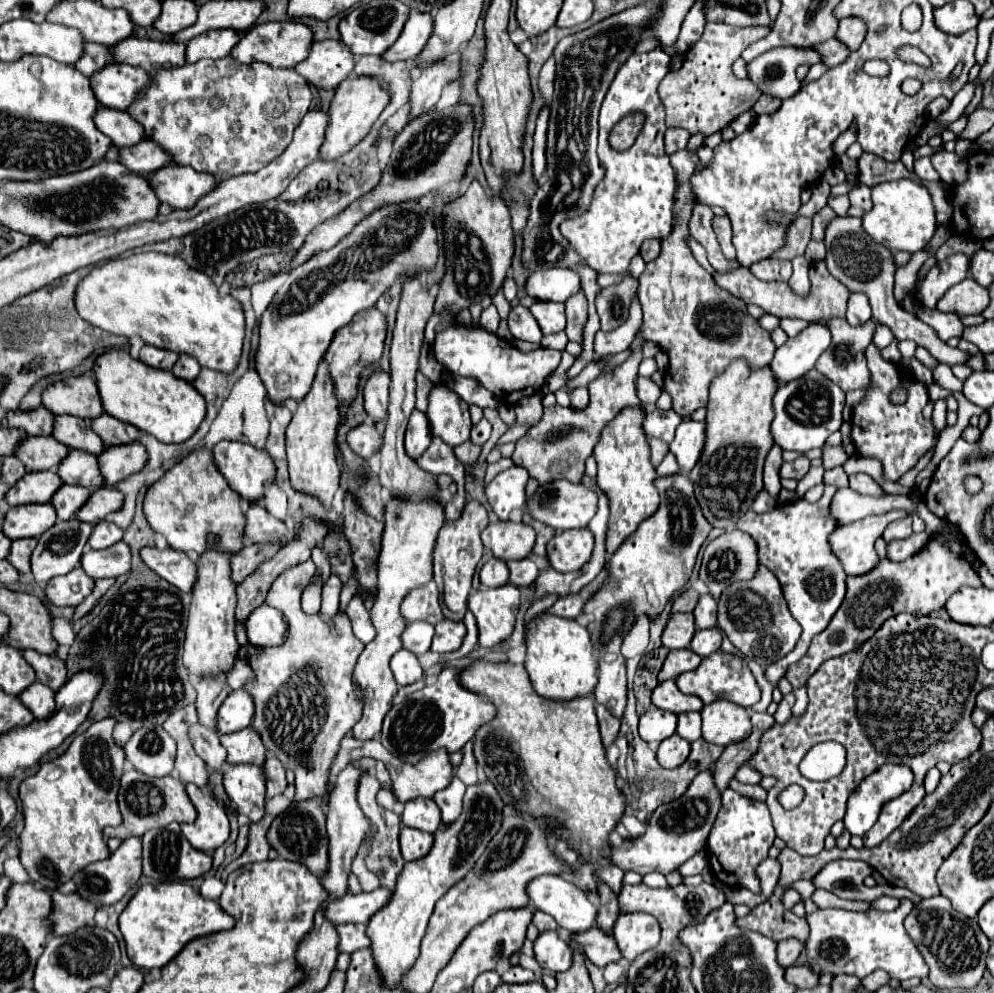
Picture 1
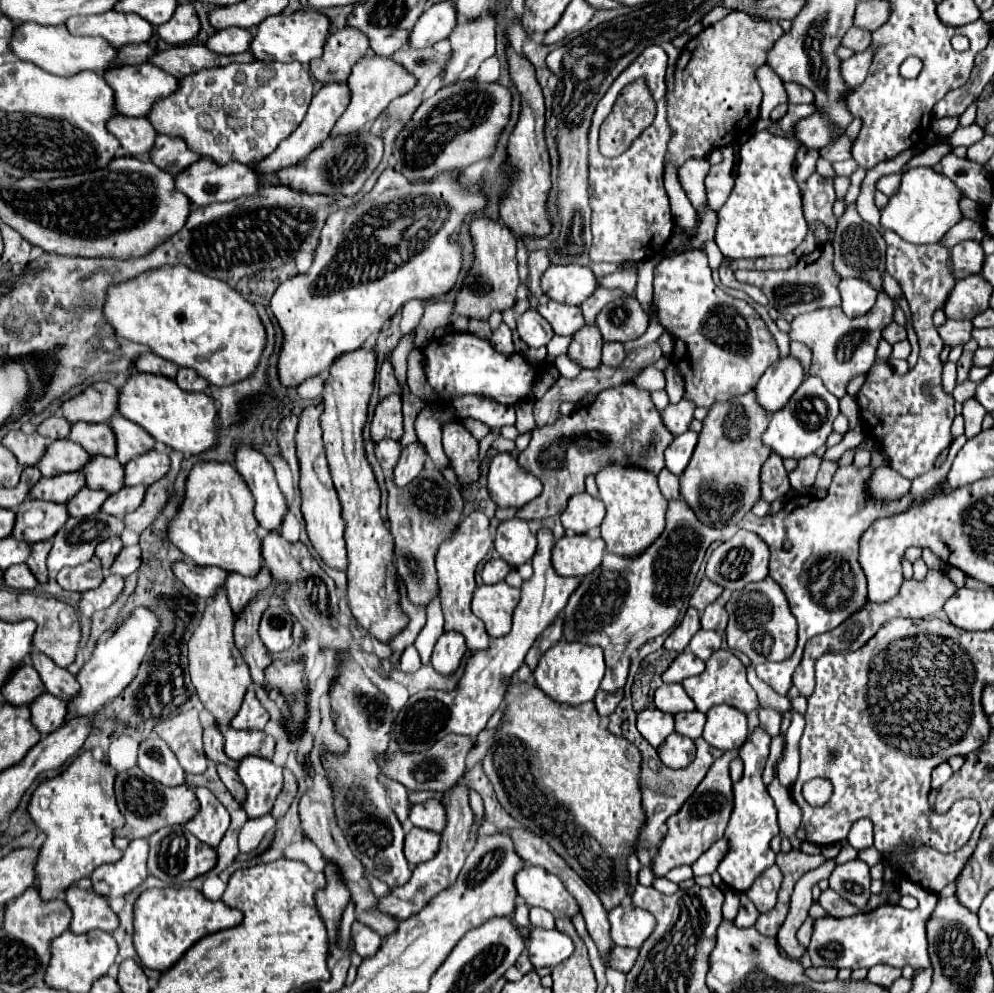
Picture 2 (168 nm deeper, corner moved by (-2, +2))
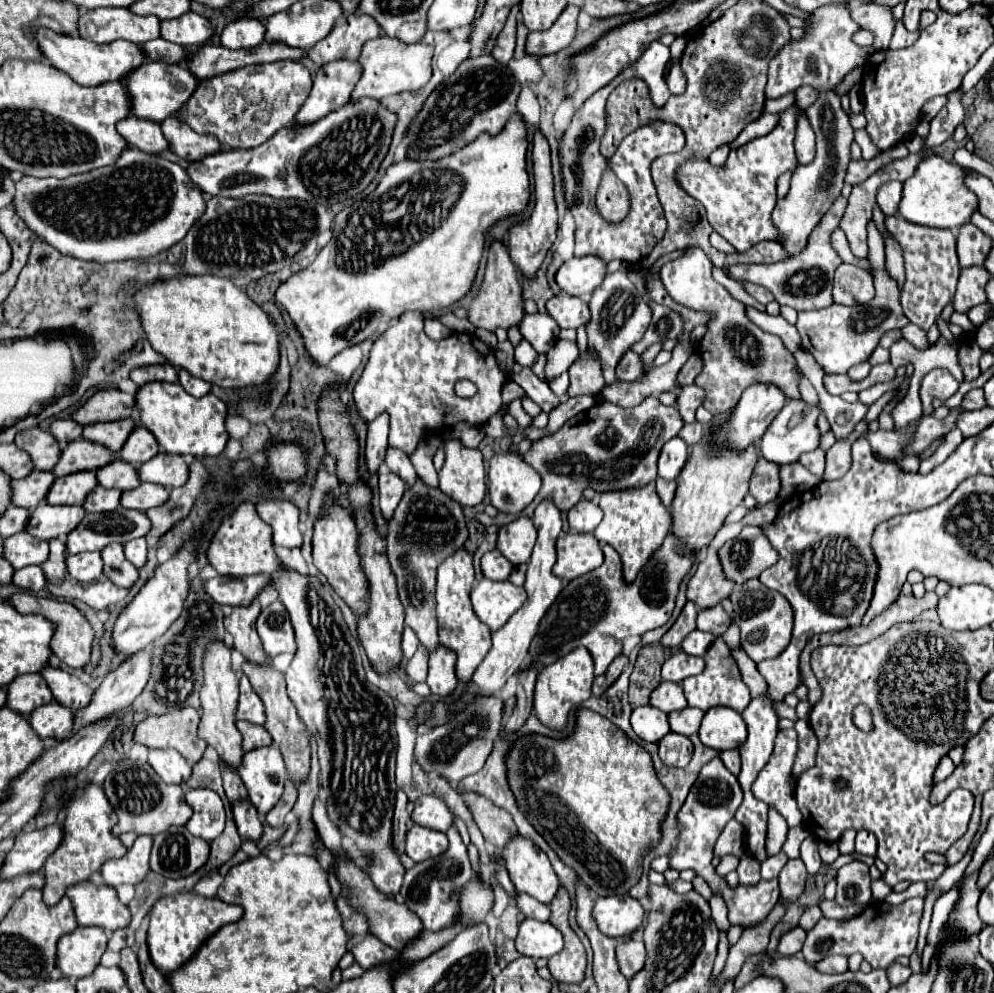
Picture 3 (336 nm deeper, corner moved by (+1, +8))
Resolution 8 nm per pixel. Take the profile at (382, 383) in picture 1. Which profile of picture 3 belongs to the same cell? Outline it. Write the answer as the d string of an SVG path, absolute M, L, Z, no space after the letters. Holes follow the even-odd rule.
M381 413L381 417L375 417L369 423L369 435L365 445L365 459L369 471L377 471L381 461L385 459L387 437L389 437L389 413Z

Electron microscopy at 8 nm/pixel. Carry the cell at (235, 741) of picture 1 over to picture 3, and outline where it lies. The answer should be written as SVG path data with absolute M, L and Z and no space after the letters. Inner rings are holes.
M237 721L237 729L243 735L243 743L241 743L243 751L251 751L251 749L257 749L257 747L271 743L267 729L261 725L253 725L249 721Z

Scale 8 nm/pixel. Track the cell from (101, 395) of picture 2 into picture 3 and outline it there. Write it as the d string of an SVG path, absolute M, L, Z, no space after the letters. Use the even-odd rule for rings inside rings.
M101 389L87 403L73 413L73 419L81 425L97 421L117 421L131 417L135 407L135 397L121 389Z

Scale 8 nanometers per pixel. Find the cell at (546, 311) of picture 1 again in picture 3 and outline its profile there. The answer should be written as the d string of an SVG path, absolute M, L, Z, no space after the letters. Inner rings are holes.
M567 293L553 295L547 301L547 313L559 323L561 329L577 329L579 325L585 325L591 319L587 303Z

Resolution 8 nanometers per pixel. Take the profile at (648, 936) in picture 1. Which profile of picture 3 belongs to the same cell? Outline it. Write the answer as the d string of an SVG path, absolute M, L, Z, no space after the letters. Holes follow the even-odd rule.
M599 897L593 909L595 921L607 937L627 937L645 921L645 909L633 897Z

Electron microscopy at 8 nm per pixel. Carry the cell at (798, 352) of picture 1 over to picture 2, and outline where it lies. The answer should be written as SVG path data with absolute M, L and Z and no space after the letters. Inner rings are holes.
M796 357L778 359L756 383L758 405L768 413L780 411L804 381L804 369Z

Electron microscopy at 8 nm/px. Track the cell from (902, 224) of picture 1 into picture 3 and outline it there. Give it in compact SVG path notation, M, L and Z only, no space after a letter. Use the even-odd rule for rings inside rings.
M927 155L915 169L915 175L903 183L901 205L897 207L899 217L913 221L915 225L953 229L969 221L971 213L977 209L977 195L969 191L963 183L965 169L953 161L945 161L937 155Z

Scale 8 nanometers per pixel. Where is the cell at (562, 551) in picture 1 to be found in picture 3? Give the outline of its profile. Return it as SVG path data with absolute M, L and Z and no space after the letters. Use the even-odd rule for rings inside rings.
M563 533L557 539L557 563L553 567L553 573L557 577L571 581L579 575L585 575L585 573L597 569L601 563L603 563L603 551L593 533Z

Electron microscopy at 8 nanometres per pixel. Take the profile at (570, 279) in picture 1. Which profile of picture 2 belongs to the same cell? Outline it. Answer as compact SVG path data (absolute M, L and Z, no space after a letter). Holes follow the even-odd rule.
M552 265L542 275L542 291L566 305L582 305L598 289L598 277L584 265Z

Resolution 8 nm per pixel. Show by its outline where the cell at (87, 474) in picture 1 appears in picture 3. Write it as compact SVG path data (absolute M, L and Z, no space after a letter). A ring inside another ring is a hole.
M121 459L113 461L113 465L105 465L105 469L97 469L97 481L105 489L135 489L139 485L139 475L137 467L129 465Z

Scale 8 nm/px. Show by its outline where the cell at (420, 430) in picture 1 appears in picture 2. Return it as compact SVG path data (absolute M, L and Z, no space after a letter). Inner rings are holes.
M414 443L410 447L402 449L400 463L394 469L394 485L396 487L406 487L424 467L426 463L426 449L420 443Z

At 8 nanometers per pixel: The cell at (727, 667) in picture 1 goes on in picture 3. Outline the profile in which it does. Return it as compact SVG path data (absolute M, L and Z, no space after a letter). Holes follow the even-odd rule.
M717 637L715 643L707 649L707 653L705 653L703 659L705 659L705 671L699 673L699 675L695 675L695 677L689 677L689 679L685 679L681 683L689 705L691 707L699 707L703 711L707 711L711 707L717 707L717 705L725 705L725 707L735 709L737 713L743 713L743 709L751 701L751 695L749 695L747 685L741 681L739 667L735 663L729 647L725 645L725 641L721 637Z

